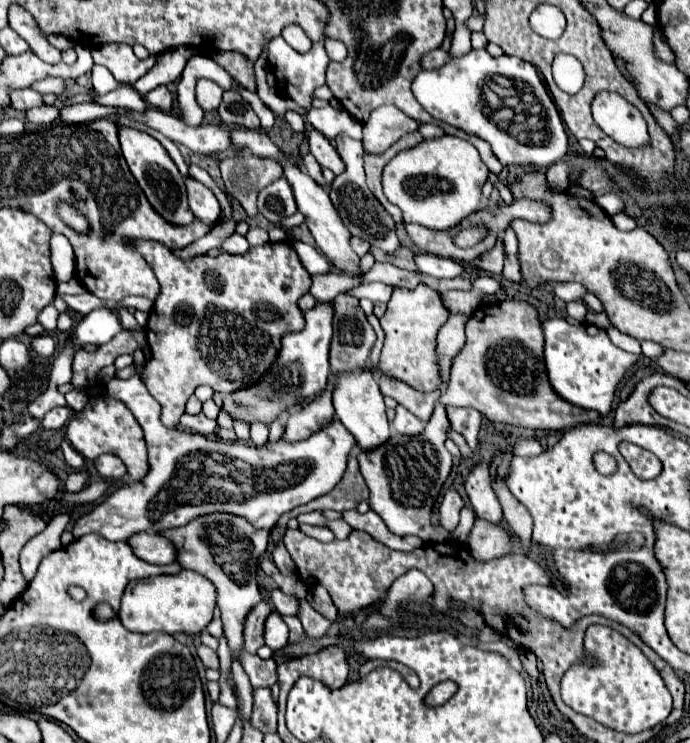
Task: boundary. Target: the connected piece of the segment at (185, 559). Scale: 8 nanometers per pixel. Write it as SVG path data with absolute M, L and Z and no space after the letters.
M209 514L189 522L177 530L161 532L167 536L175 548L179 548L179 564L187 570L195 570L209 578L217 588L217 606L221 608L223 636L227 638L229 648L237 654L243 670L247 672L251 686L273 686L277 682L277 664L275 660L261 660L257 654L249 654L243 648L243 624L249 610L261 602L261 592L257 584L257 564L261 554L267 550L269 532L257 530L247 520L231 514Z

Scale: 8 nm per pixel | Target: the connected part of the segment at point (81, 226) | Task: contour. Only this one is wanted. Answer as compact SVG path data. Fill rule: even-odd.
M59 204L59 216L77 232L87 232L87 220L83 216L79 216L79 212L75 208L71 208L69 204Z

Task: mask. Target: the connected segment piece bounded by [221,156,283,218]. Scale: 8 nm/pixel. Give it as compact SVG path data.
M235 156L221 162L221 176L227 192L231 192L247 216L257 216L257 194L283 176L275 160L259 160L257 156Z

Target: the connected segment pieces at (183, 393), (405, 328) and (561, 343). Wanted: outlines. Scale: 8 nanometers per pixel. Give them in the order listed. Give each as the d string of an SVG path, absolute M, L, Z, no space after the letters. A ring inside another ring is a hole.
M159 242L126 244L143 254L161 284L161 296L149 312L145 330L153 356L143 370L143 380L163 408L165 426L179 424L187 398L201 384L221 394L257 384L275 362L281 338L305 326L297 300L307 294L311 276L285 242L267 242L243 256L221 252L217 258L197 256L193 260L175 258Z
M419 284L415 290L395 290L387 302L387 310L381 316L381 328L385 332L385 344L381 350L381 360L377 370L385 376L407 382L419 392L431 392L439 388L439 370L435 358L435 338L439 328L447 322L449 314L439 298L429 286Z
M549 318L541 322L545 336L545 368L547 378L551 380L551 388L555 388L557 396L563 396L569 404L579 408L597 410L601 416L611 412L613 396L623 380L625 372L637 362L639 356L629 354L617 348L605 330L593 324L569 324L565 318Z

